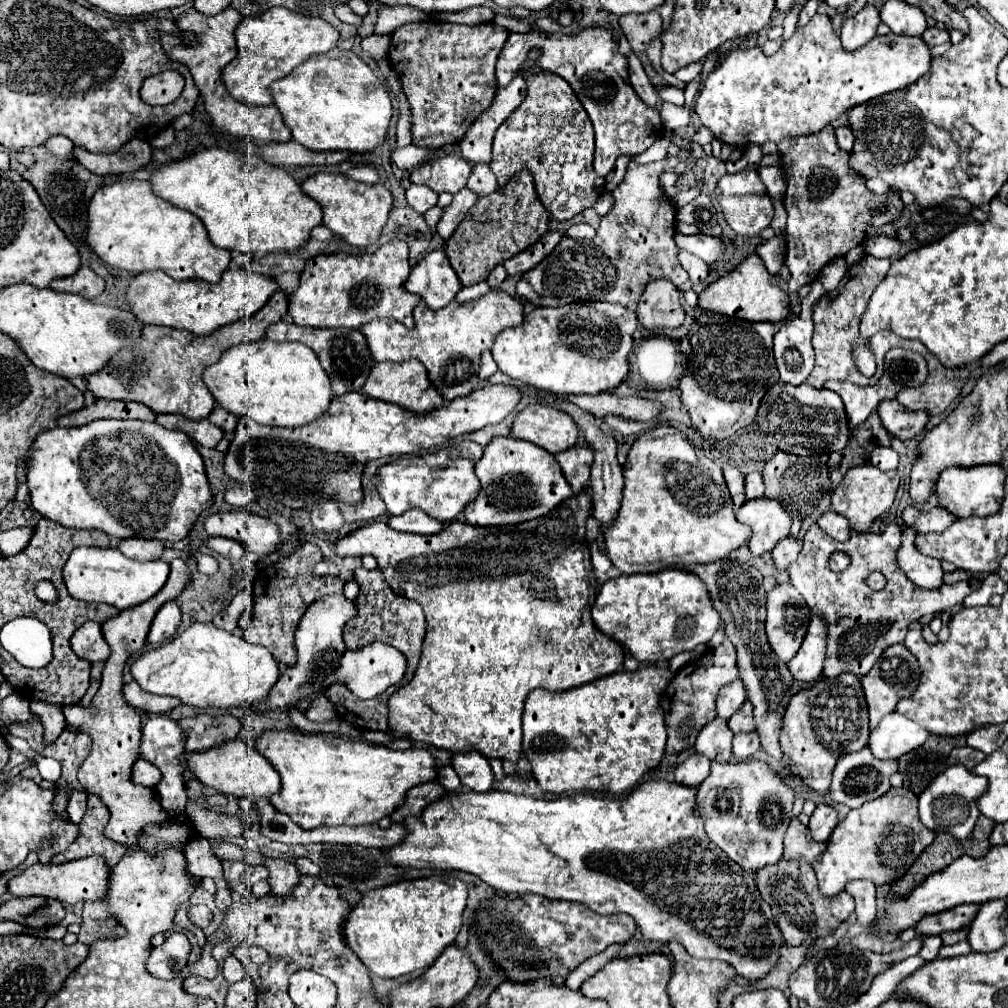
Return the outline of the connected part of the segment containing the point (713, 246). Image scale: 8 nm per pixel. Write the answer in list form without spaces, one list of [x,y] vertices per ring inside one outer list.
[[[677,234],[675,240],[677,240],[679,248],[689,250],[691,254],[705,260],[709,266],[719,262],[723,258],[723,252],[725,252],[725,246],[723,246],[721,238],[717,238],[717,236],[707,236],[707,234],[683,236],[683,234]]]

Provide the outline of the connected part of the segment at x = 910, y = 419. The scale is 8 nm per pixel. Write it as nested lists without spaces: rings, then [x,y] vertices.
[[[881,400],[879,408],[877,408],[883,426],[889,430],[889,434],[907,440],[917,436],[919,432],[925,430],[927,422],[929,422],[929,414],[927,412],[909,412],[905,408],[901,408],[901,404],[897,404],[897,400]]]

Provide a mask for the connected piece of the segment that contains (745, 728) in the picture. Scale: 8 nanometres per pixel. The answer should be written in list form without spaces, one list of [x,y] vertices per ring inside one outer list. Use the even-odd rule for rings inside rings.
[[[745,702],[727,722],[729,730],[733,734],[741,734],[741,732],[753,732],[755,730],[755,720],[753,720],[753,706],[749,702]]]

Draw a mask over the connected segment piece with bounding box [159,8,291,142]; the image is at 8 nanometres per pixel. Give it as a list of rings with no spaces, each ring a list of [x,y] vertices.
[[[191,8],[189,12],[185,12],[183,16],[179,16],[175,20],[179,30],[195,30],[195,34],[199,36],[199,44],[195,48],[185,48],[177,36],[173,34],[159,34],[159,42],[165,50],[165,54],[171,60],[177,60],[181,64],[185,64],[191,70],[191,76],[197,84],[197,88],[201,90],[201,96],[205,98],[205,112],[211,118],[211,126],[217,132],[227,132],[235,137],[246,138],[259,142],[289,142],[291,140],[291,132],[285,128],[283,116],[279,112],[279,108],[275,108],[275,104],[269,106],[249,106],[245,102],[235,100],[225,84],[221,82],[221,72],[223,68],[235,58],[237,52],[237,44],[235,44],[235,30],[239,26],[239,12],[233,8],[225,8],[223,12],[215,14],[215,16],[205,16],[201,12],[197,12],[195,8]]]

